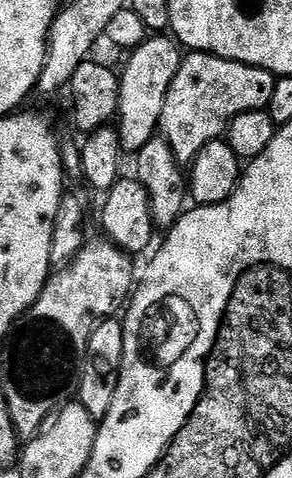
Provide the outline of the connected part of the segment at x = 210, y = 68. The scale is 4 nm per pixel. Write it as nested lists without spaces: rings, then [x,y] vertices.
[[[203,51],[184,54],[177,77],[169,85],[165,109],[161,109],[159,131],[166,139],[180,165],[189,165],[205,149],[226,132],[227,126],[241,113],[262,111],[273,97],[276,76],[265,69],[237,61],[207,55]]]

